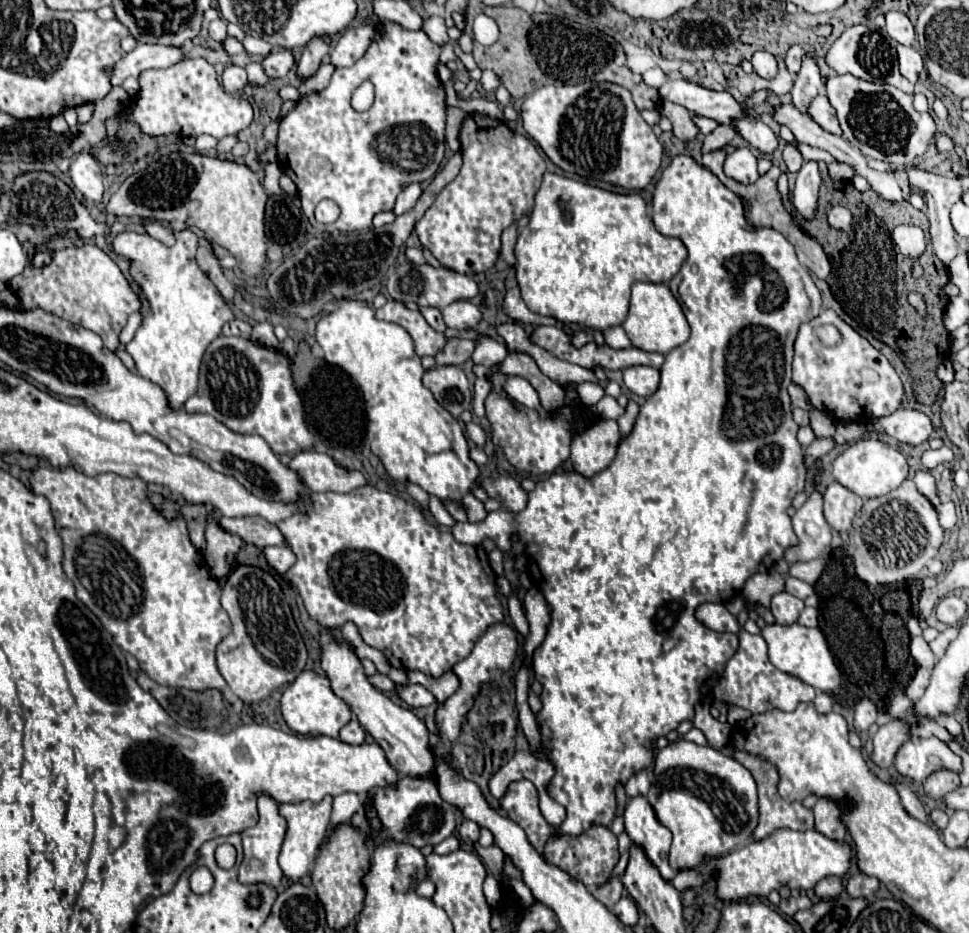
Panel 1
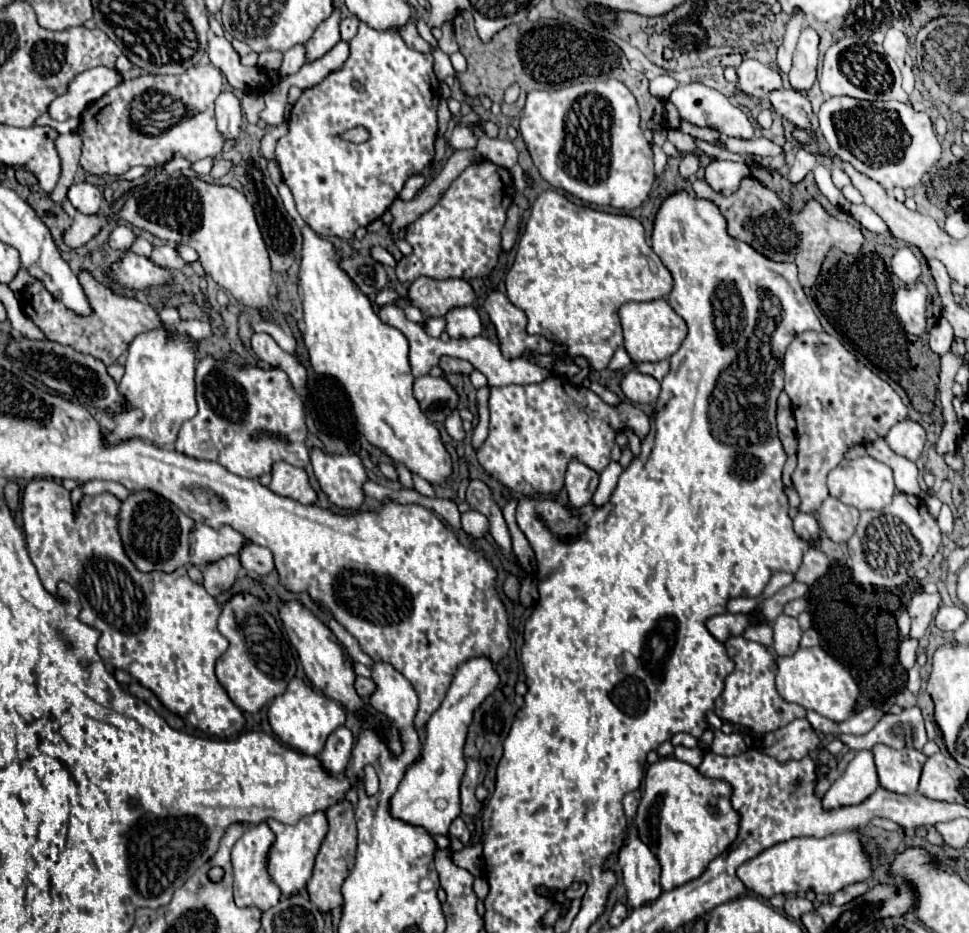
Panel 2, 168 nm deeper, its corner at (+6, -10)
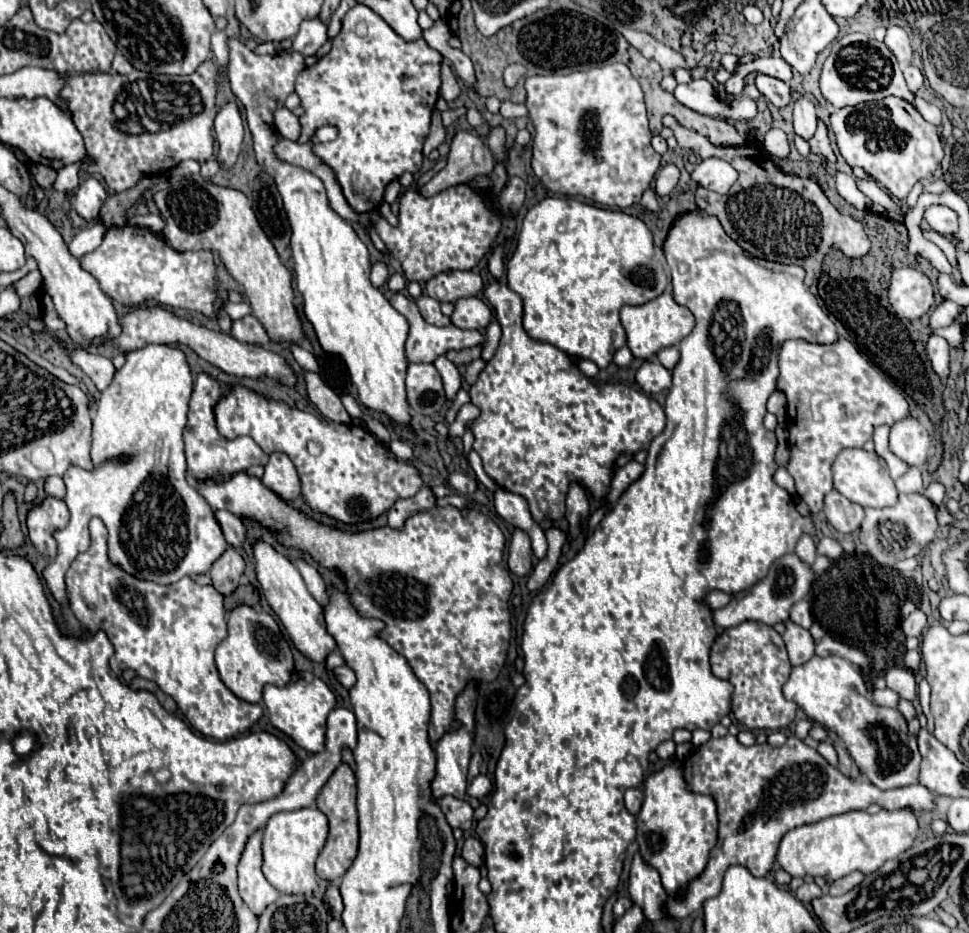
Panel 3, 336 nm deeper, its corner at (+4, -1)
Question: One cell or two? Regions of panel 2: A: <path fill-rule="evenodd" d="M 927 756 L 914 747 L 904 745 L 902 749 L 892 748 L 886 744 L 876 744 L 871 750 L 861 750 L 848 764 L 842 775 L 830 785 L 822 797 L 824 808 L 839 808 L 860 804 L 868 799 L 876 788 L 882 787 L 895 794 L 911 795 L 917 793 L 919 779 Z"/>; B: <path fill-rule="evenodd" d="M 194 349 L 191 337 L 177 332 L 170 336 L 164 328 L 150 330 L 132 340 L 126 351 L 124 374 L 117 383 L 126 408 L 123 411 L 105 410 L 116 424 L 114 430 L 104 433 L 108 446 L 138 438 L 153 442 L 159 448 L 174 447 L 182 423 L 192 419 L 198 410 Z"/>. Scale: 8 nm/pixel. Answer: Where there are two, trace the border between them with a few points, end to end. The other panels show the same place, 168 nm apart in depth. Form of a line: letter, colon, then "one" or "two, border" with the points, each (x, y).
A: two, border (871, 750), (875, 768), (879, 786)
B: one

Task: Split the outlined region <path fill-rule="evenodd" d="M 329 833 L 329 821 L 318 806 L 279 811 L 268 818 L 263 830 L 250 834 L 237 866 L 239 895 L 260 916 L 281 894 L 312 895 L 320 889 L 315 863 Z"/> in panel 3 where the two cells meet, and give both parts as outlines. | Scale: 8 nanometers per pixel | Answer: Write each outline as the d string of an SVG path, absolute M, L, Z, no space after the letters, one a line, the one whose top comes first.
M318 806L279 811L268 818L263 827L262 871L269 883L281 894L312 895L320 889L315 863L329 833L329 821Z
M263 830L250 834L237 866L239 895L254 914L260 916L268 905L277 901L281 893L272 886L262 871Z

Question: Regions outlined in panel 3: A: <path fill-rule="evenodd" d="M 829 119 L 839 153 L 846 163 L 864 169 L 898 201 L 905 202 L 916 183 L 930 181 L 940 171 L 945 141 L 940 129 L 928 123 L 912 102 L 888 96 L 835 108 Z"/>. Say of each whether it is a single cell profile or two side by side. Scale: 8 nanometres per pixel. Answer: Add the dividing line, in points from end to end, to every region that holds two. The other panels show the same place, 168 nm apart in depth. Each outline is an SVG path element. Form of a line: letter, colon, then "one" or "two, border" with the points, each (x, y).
A: one

